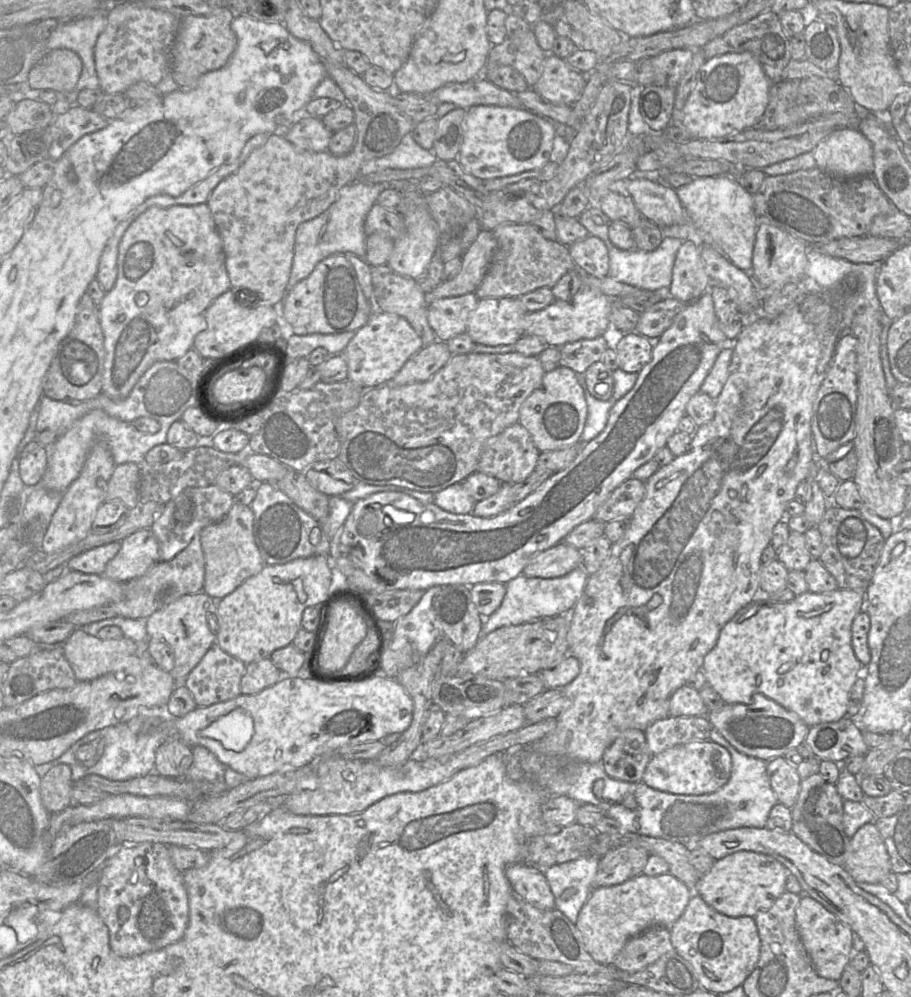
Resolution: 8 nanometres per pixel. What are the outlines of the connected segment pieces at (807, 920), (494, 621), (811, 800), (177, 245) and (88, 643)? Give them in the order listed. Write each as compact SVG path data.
M801 895L796 907L796 926L817 974L826 979L839 981L853 954L852 930L808 895Z
M582 566L558 578L529 578L520 575L506 584L506 594L500 607L489 617L482 618L481 636L506 626L535 622L559 615L569 615L581 598L589 575Z
M819 772L802 779L796 804L792 807L792 832L812 850L829 862L844 866L850 838L843 828L843 799L836 785L827 782Z
M206 203L193 206L171 206L167 208L153 206L148 208L124 232L118 248L117 268L115 285L109 292L106 292L99 305L100 325L105 347L102 393L113 400L126 398L140 377L155 362L175 361L192 349L195 336L206 328L205 311L216 298L232 287L226 270L222 240Z
M76 628L62 644L65 658L78 681L91 681L111 672L116 659L136 655L138 645L129 638L101 640Z

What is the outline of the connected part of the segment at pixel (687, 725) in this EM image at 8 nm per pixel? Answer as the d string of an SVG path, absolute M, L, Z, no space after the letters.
M668 716L644 731L652 755L693 741L708 740L712 725L706 716Z

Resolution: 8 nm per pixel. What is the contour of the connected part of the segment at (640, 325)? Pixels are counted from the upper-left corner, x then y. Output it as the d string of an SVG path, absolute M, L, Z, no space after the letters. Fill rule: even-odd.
M667 297L653 304L640 314L635 332L644 337L660 337L673 323L685 304L673 297Z

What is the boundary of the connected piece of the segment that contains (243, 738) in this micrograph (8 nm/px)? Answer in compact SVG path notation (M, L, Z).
M238 708L211 723L200 734L219 740L226 750L240 751L254 735L253 720L245 710Z

